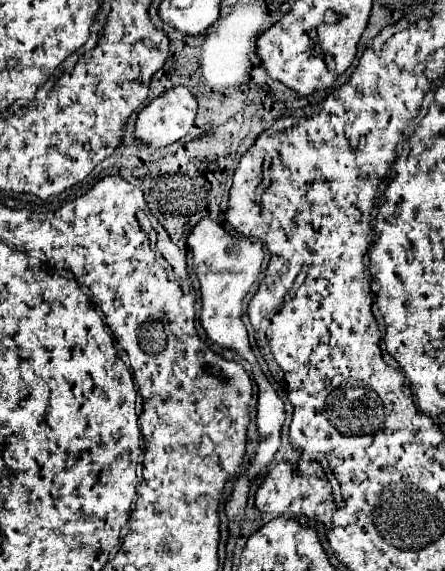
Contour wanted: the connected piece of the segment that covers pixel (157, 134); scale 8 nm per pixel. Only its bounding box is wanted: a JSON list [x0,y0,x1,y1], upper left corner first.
[134,86,196,150]

